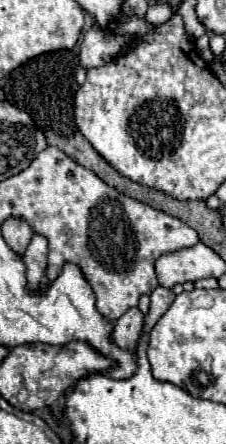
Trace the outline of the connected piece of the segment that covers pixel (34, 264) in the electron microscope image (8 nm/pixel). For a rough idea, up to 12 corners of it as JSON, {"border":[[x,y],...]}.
{"border":[[33,235],[25,255],[27,289],[35,291],[47,265],[47,239]]}

